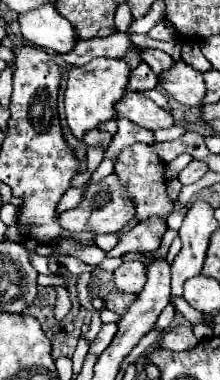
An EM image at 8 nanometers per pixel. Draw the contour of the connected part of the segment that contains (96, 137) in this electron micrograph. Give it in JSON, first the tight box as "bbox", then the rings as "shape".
{"bbox":[84,129,112,147],"shape":[[[96,129],[96,131],[88,131],[88,135],[84,135],[84,143],[86,143],[86,145],[102,145],[102,147],[108,147],[110,139],[112,139],[110,135],[100,133],[98,129]]]}

